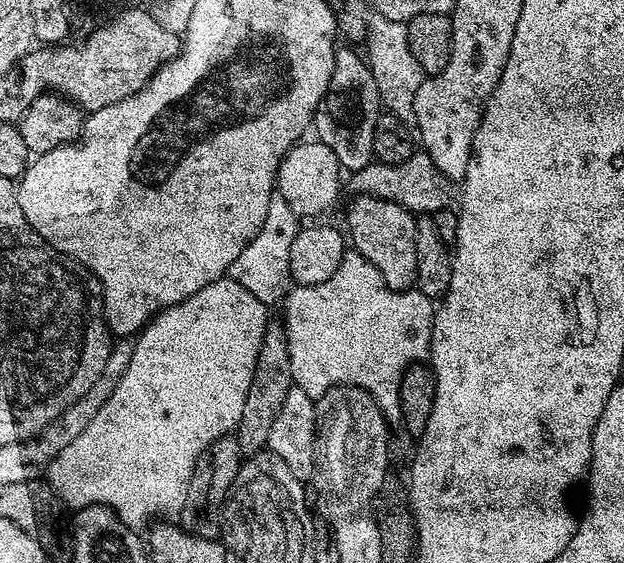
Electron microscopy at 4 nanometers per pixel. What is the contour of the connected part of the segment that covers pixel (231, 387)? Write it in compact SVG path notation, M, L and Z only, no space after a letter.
M228 276L209 282L207 288L195 292L195 296L162 310L140 334L136 335L131 364L127 364L127 372L123 372L107 404L103 404L103 408L95 412L95 420L91 420L91 424L87 424L87 428L83 428L83 432L79 432L79 436L75 436L75 440L71 440L71 444L63 448L63 452L59 452L59 456L55 456L55 460L49 465L47 482L53 487L53 492L58 499L68 509L70 506L70 511L73 512L82 510L91 502L107 502L109 505L116 506L125 521L134 526L141 525L149 517L156 522L176 519L187 500L187 484L191 480L191 472L195 472L195 464L199 456L203 456L205 449L215 440L232 435L239 424L239 416L243 416L243 404L247 401L247 388L251 388L251 376L255 376L255 360L259 360L259 348L263 344L263 336L271 321L269 312L271 310L268 305L261 303L242 285L237 284Z

